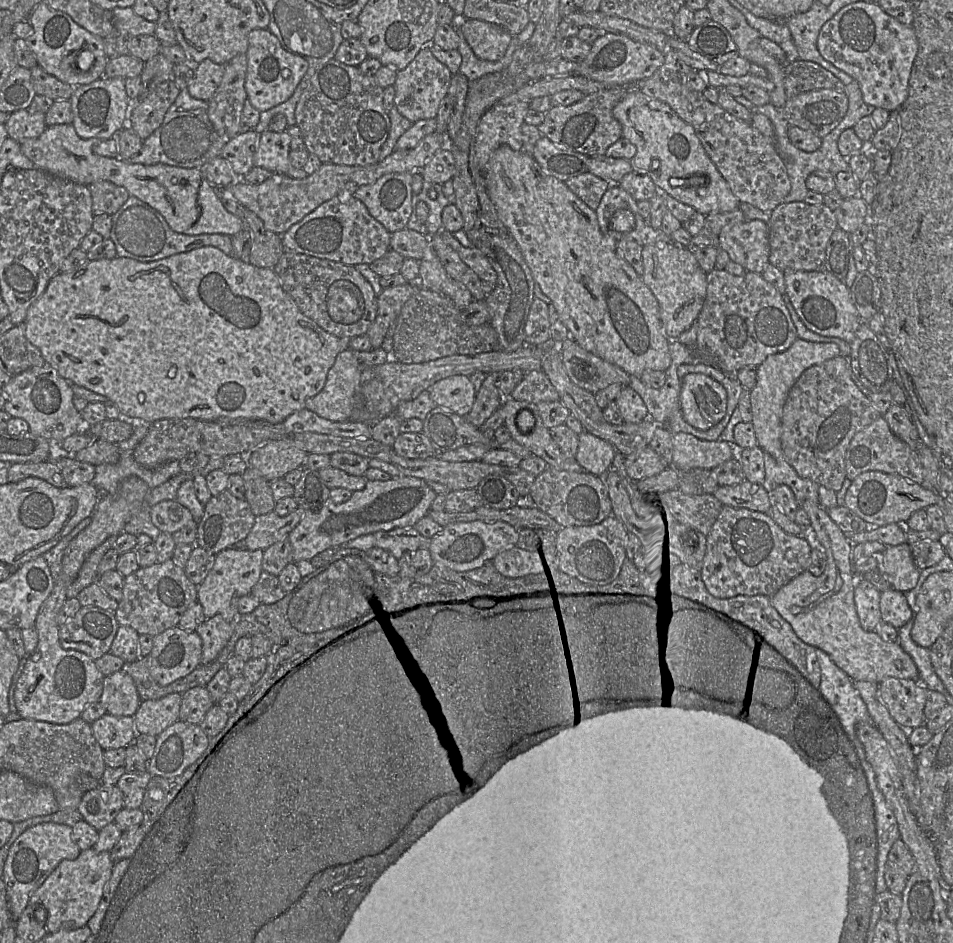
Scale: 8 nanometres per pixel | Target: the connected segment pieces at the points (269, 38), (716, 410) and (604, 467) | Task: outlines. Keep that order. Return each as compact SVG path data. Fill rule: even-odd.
M268 28L249 32L246 56L245 90L250 103L259 112L265 112L287 101L308 69L307 61L285 50L279 39Z
M689 373L681 378L679 401L684 420L698 430L716 425L727 410L726 389L702 373Z
M582 431L578 434L579 444L576 453L577 462L584 471L598 477L604 477L610 469L616 448L608 441Z

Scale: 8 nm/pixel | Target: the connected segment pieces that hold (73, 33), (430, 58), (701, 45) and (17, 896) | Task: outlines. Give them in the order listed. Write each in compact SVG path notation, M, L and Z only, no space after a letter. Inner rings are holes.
M45 1L34 9L29 22L33 32L25 39L26 43L35 54L38 65L47 73L73 87L90 84L104 76L110 58L105 52L103 38L79 26L65 12L51 9ZM82 50L89 50L94 54L93 66L88 71L81 71L76 67L77 55Z
M423 47L414 59L397 73L394 105L398 112L412 123L436 118L441 102L448 94L452 76L449 68L434 57L430 47Z
M712 19L695 27L686 41L694 51L714 60L718 65L739 55L730 33Z
M54 822L37 824L26 829L12 844L4 865L9 911L15 924L29 904L34 891L63 860L76 859L81 850L73 839L72 827Z

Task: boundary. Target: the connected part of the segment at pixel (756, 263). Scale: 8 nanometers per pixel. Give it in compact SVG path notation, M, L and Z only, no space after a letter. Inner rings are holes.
M756 219L725 226L719 235L719 249L725 250L730 260L743 266L746 271L761 274L770 264L769 230L767 223Z

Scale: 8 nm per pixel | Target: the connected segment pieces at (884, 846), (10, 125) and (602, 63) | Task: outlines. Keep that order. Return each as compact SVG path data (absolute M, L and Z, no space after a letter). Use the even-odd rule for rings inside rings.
M872 788L877 820L877 833L879 843L877 892L885 891L885 868L888 854L896 840L901 838L898 822L894 812L889 807L880 788Z
M27 109L11 113L5 123L8 137L18 143L39 137L47 128L45 116L46 113L30 113Z
M602 33L592 44L588 56L579 63L579 75L607 86L630 86L649 78L665 61L665 54L656 47L635 41L624 34Z

